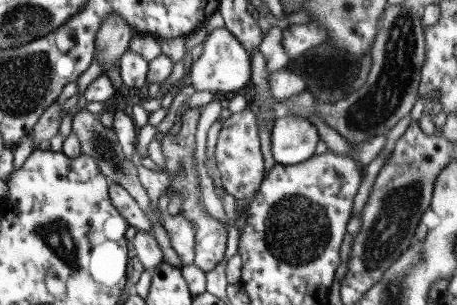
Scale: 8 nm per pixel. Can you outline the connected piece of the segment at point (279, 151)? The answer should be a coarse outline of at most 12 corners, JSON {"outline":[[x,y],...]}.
{"outline":[[279,113],[269,130],[280,165],[314,154],[313,121]]}

